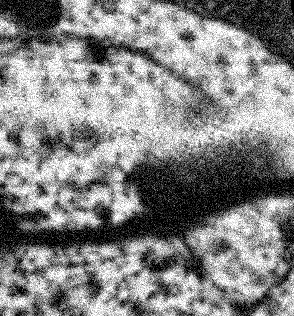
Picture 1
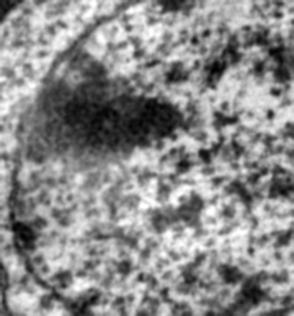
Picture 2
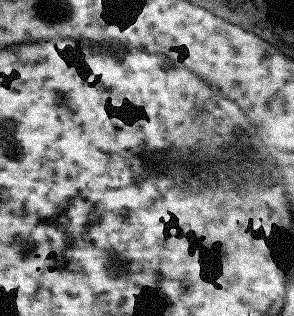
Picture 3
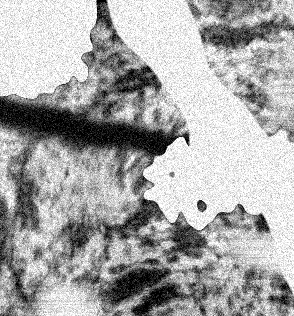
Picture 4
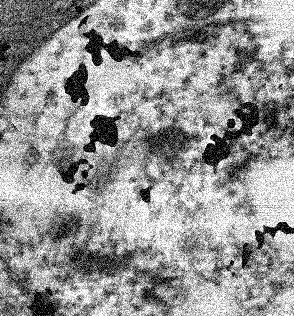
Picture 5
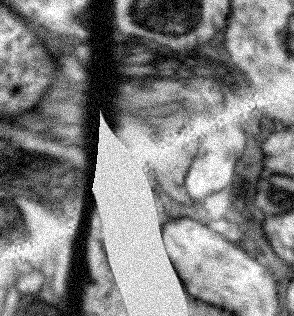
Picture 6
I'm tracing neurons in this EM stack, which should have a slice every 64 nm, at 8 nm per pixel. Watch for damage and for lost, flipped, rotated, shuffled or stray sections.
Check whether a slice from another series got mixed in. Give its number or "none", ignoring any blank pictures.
6

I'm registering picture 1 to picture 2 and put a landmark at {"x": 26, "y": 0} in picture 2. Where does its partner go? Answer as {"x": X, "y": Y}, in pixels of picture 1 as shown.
{"x": 241, "y": 34}

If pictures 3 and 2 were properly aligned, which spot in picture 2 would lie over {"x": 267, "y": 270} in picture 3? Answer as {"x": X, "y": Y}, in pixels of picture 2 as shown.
{"x": 45, "y": 233}

